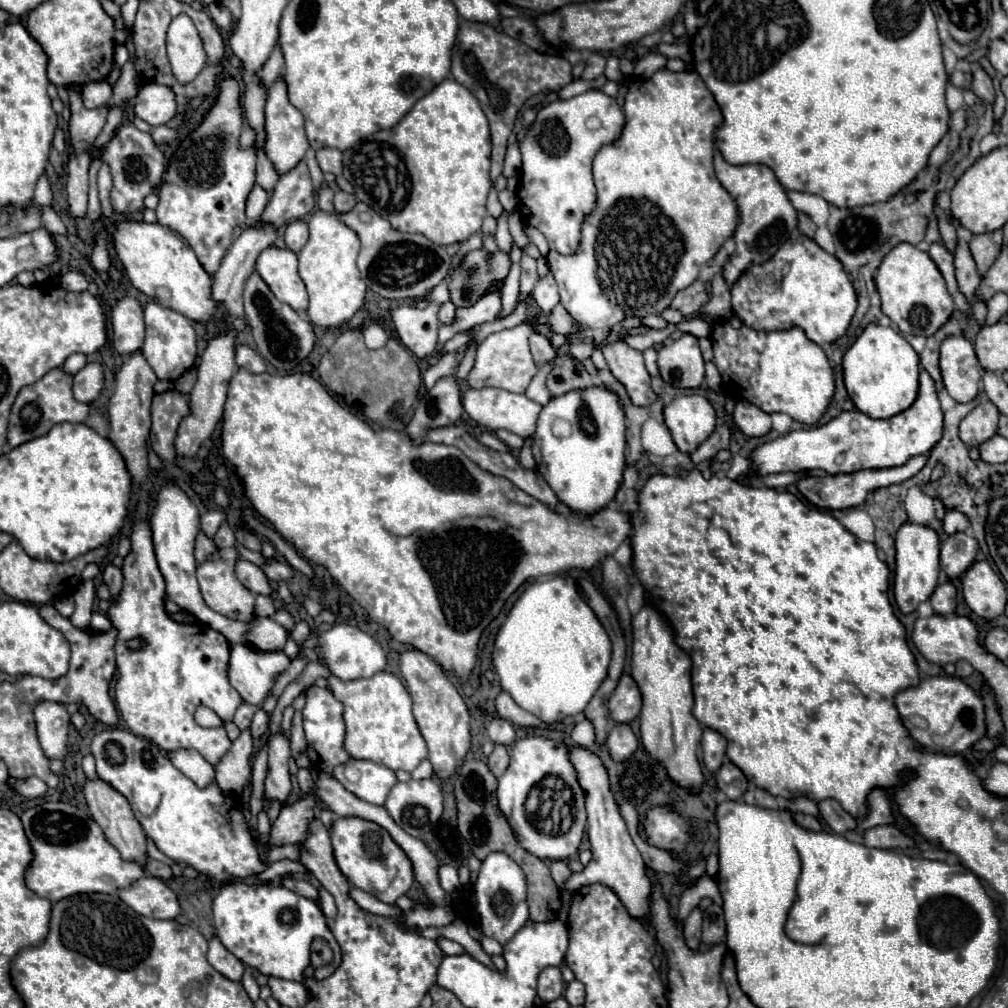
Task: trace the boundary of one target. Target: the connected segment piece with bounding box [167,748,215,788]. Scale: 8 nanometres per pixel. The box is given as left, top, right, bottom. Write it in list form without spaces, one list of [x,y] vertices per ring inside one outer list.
[[[193,748],[187,750],[171,750],[167,752],[169,760],[187,776],[191,778],[199,788],[215,780],[215,770],[213,766]]]

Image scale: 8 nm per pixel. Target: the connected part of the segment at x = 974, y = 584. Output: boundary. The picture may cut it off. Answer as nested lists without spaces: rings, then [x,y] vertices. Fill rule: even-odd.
[[[975,562],[963,576],[963,594],[967,606],[981,618],[993,620],[1003,614],[1007,590],[1003,580],[987,562]]]

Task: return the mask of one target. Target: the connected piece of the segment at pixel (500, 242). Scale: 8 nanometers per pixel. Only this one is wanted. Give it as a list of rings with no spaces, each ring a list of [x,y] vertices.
[[[503,210],[503,214],[497,218],[499,226],[497,226],[497,232],[495,232],[497,246],[499,246],[499,250],[503,250],[503,252],[509,252],[509,250],[511,250],[511,244],[513,244],[513,238],[511,238],[509,228],[507,228],[507,216],[509,216],[509,212]]]

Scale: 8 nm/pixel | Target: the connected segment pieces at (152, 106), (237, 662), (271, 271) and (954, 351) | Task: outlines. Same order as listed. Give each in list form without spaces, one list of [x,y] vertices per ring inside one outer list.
[[[163,84],[143,86],[133,104],[135,104],[133,106],[135,116],[143,118],[151,126],[167,124],[177,112],[175,94],[169,86],[163,86]]]
[[[231,644],[227,678],[245,702],[261,706],[273,688],[273,676],[281,674],[289,662],[281,650],[265,654],[245,644]]]
[[[267,248],[257,258],[257,272],[269,284],[277,300],[289,304],[297,312],[305,312],[309,306],[307,288],[297,274],[297,254],[287,248]]]
[[[947,336],[941,344],[941,376],[945,390],[957,402],[971,402],[979,394],[983,368],[973,344],[965,336]]]

